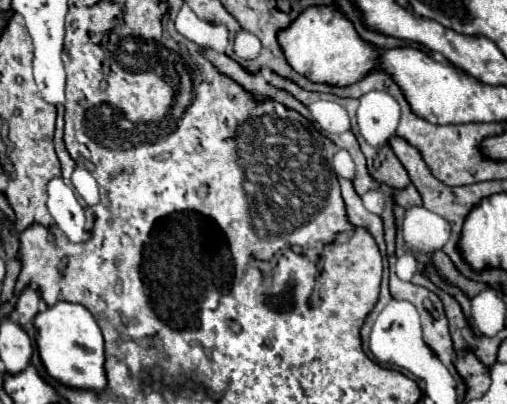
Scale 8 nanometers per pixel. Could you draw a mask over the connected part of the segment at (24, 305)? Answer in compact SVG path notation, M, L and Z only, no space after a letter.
M26 288L22 292L22 296L18 298L18 304L16 304L16 312L20 314L20 326L26 326L28 322L34 320L34 316L38 314L38 302L40 302L40 296L38 292Z

